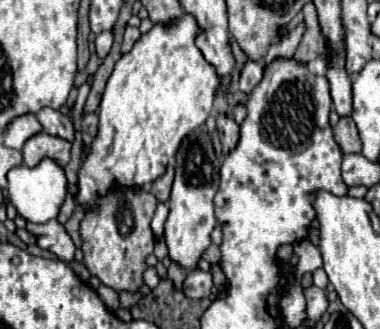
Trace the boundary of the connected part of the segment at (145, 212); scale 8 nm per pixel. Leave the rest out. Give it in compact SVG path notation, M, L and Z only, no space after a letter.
M147 189L143 191L111 191L107 199L99 201L95 211L87 211L81 221L83 263L91 275L113 291L139 291L143 287L143 271L147 269L147 255L153 253L153 231L149 227L157 209L157 199Z

